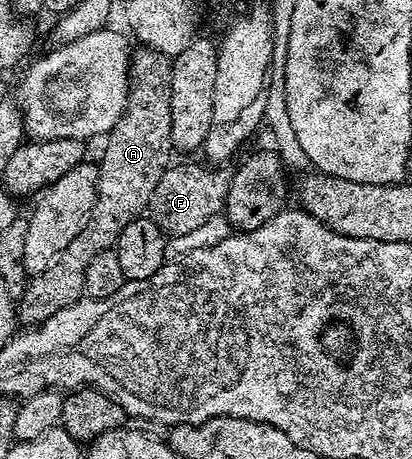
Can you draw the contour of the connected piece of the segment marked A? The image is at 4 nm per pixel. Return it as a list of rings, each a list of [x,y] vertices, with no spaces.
[[[142,50],[142,64],[144,66],[136,66],[136,57],[130,57],[130,89],[128,90],[128,98],[126,99],[126,109],[124,114],[116,122],[116,126],[111,128],[108,135],[105,137],[106,149],[102,152],[102,164],[97,165],[98,170],[98,193],[96,194],[96,202],[92,206],[89,216],[82,223],[80,234],[76,234],[76,238],[72,238],[72,242],[68,242],[68,246],[64,246],[64,250],[60,250],[60,254],[55,260],[47,266],[46,269],[38,276],[33,277],[29,282],[30,285],[26,288],[26,293],[23,294],[22,300],[17,301],[16,316],[19,321],[23,320],[23,325],[37,326],[43,324],[48,318],[52,318],[52,314],[56,314],[60,310],[64,310],[69,304],[75,304],[78,300],[83,299],[86,287],[84,286],[84,274],[88,270],[88,262],[92,262],[92,258],[96,258],[96,254],[100,254],[106,248],[114,248],[118,242],[120,230],[124,230],[124,226],[128,226],[128,222],[139,219],[149,209],[150,199],[152,198],[152,190],[156,190],[156,182],[160,182],[160,178],[167,170],[168,161],[166,161],[166,148],[170,144],[170,131],[172,130],[172,114],[170,113],[170,70],[172,67],[171,57],[165,56],[163,52],[155,52],[153,50]]]

